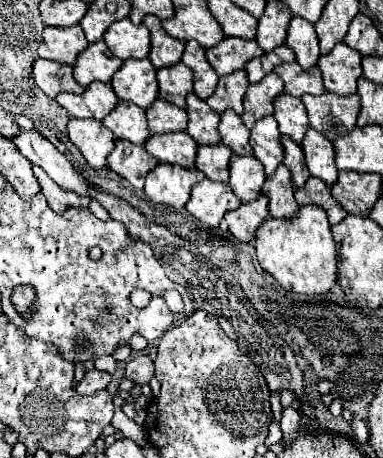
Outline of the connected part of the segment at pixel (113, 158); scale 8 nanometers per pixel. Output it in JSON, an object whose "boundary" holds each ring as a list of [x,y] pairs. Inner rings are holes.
{"boundary":[[[115,141],[115,149],[107,157],[107,165],[123,179],[127,179],[135,189],[143,189],[147,173],[159,161],[145,151],[145,147],[137,147],[131,141]]]}

